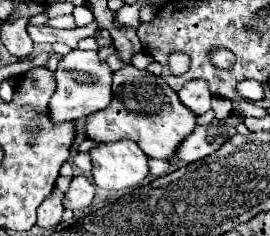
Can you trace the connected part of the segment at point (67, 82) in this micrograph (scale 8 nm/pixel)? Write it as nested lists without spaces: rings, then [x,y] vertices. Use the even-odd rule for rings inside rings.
[[[70,50],[58,62],[58,86],[48,102],[48,114],[54,124],[74,122],[86,118],[90,112],[98,112],[110,104],[112,96],[112,70],[106,62],[98,60],[96,50]]]

